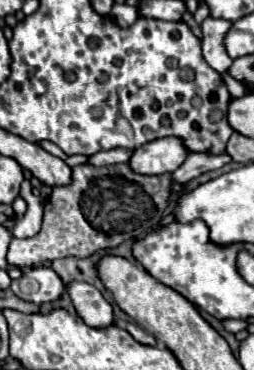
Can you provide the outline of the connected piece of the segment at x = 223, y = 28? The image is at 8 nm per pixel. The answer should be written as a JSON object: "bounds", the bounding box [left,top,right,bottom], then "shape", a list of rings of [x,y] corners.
{"bounds":[201,17,233,73],"shape":[[[207,17],[201,23],[201,33],[203,33],[203,57],[205,61],[219,73],[225,73],[233,59],[225,53],[223,49],[223,37],[229,31],[231,21],[225,19],[213,19]]]}

